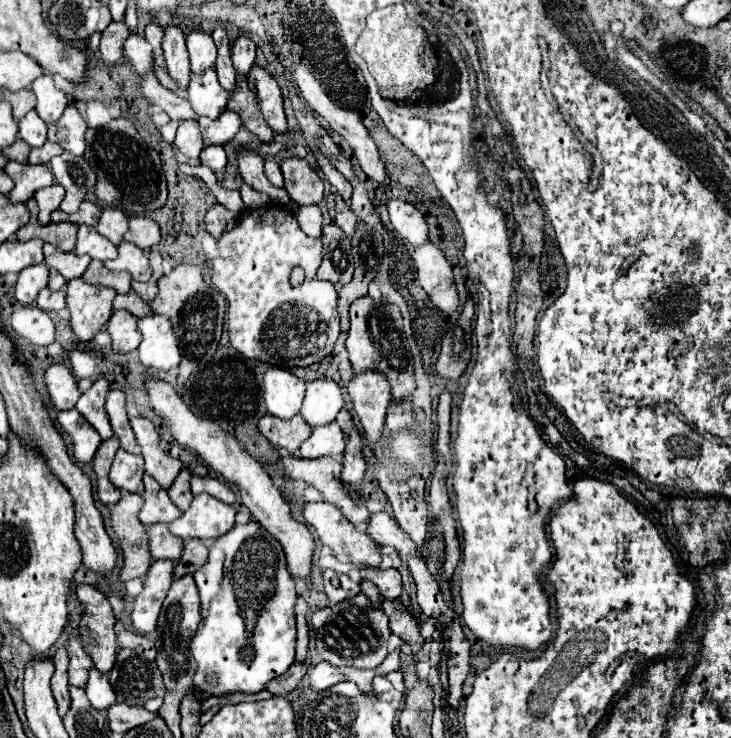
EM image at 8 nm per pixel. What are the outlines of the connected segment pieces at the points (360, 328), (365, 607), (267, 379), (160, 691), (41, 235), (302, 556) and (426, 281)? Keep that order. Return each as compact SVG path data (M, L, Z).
M360 297L350 305L350 331L346 339L346 349L354 373L380 371L390 383L390 395L396 401L408 401L416 391L414 383L414 359L402 331L402 317L396 305L388 301L372 301L370 297Z
M362 593L336 603L334 607L324 607L312 613L312 629L316 635L316 651L330 665L348 665L356 669L374 669L388 655L386 645L390 637L388 617L384 611L370 605L368 597Z
M272 367L264 375L264 403L268 413L278 419L292 419L300 411L304 391L304 379L290 371Z
M122 649L108 673L118 703L140 707L148 699L164 697L166 689L156 663L142 661L134 651Z
M30 199L26 201L26 207L30 211L30 221L16 233L18 241L30 241L30 239L42 239L44 243L50 243L58 247L60 251L72 251L76 245L76 231L78 227L74 223L50 223L50 225L40 225L38 223L38 207L36 201Z
M150 381L146 385L148 395L150 395L150 405L154 407L154 411L164 417L170 423L170 431L174 435L174 439L178 441L178 445L182 447L190 447L194 449L202 461L212 467L216 473L220 473L232 487L236 487L240 491L242 503L250 509L252 517L270 533L274 535L284 553L286 553L286 561L288 561L288 569L292 575L302 577L304 581L310 575L310 563L312 563L312 551L314 551L314 539L308 533L308 529L302 523L296 523L290 515L288 503L282 497L282 493L274 487L272 479L268 477L268 473L260 467L260 463L256 459L252 459L242 447L240 443L226 433L224 429L220 429L216 423L212 421L204 421L200 417L196 417L186 405L184 401L178 397L178 393L174 391L172 385L164 383L164 381Z
M426 241L424 245L416 247L414 263L418 271L418 281L422 289L428 293L434 307L452 313L458 307L458 295L452 275L452 265L446 261L444 253Z

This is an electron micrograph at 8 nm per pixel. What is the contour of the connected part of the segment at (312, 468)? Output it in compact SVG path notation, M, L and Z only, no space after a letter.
M282 455L278 465L284 471L284 477L288 479L300 479L312 487L316 487L322 495L324 501L336 505L342 515L350 521L350 523L362 523L368 521L368 509L366 507L358 507L358 495L346 489L344 483L340 483L340 467L342 463L332 459L332 457L324 457L324 459L298 459L292 455Z

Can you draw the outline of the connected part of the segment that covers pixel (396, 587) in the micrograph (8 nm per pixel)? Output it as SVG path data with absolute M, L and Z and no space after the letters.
M364 567L358 569L358 579L368 579L372 581L378 589L380 595L386 599L398 599L398 595L402 593L402 581L400 581L400 573L396 569L376 569L376 567Z

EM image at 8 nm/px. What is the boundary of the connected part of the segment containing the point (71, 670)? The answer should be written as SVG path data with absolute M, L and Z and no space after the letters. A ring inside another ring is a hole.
M76 635L68 637L68 657L70 657L70 665L68 665L68 681L74 687L84 687L84 679L88 675L88 667L92 667L92 661L88 659L88 655L84 653L80 641Z

